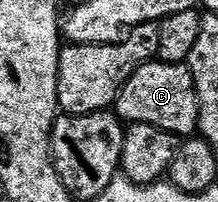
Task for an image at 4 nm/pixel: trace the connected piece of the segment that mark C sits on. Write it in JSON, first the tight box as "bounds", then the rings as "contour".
{"bounds":[116,59,198,139],"contour":[[[157,59],[141,65],[126,80],[116,102],[116,113],[130,125],[151,125],[189,139],[198,133],[198,96],[189,64],[168,63]]]}

